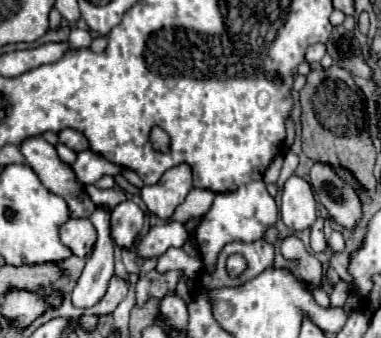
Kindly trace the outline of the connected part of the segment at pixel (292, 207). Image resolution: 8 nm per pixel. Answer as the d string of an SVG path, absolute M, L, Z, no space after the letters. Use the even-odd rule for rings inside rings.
M292 174L282 188L282 206L280 206L282 222L292 230L310 228L316 220L316 200L312 186Z

